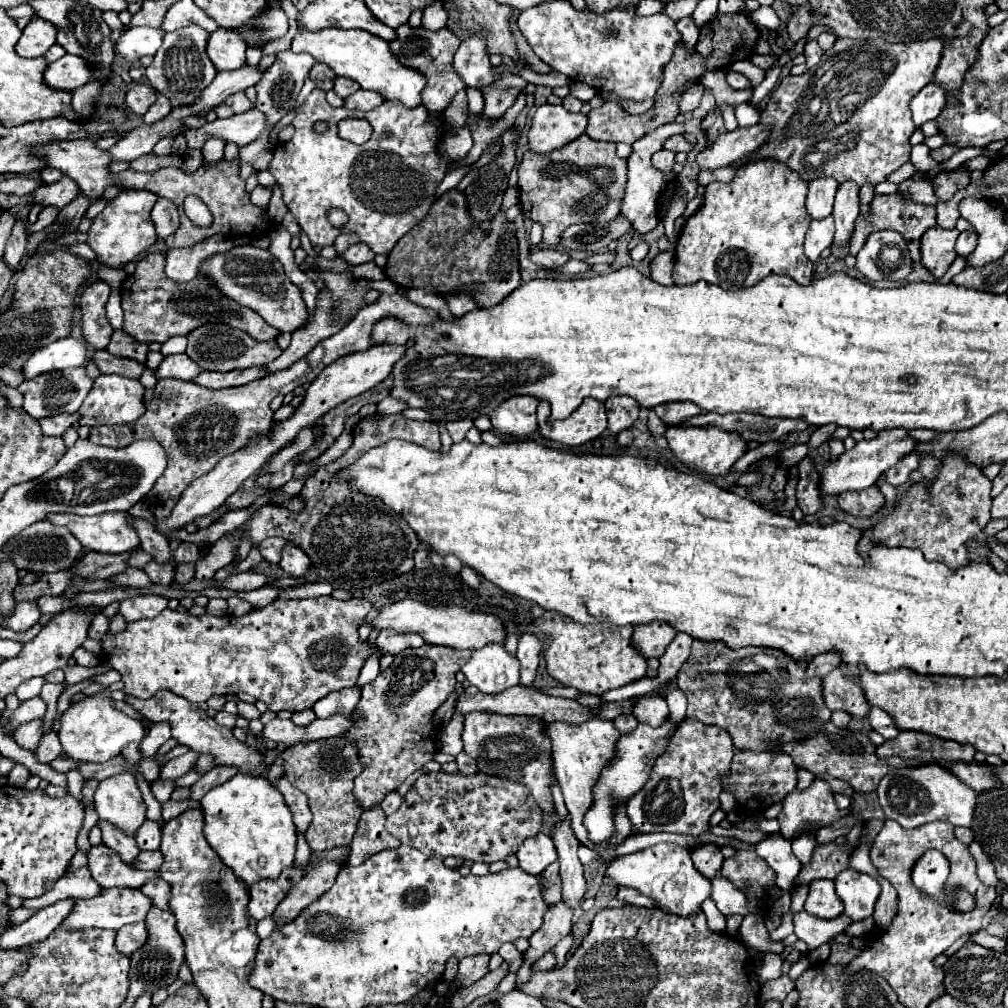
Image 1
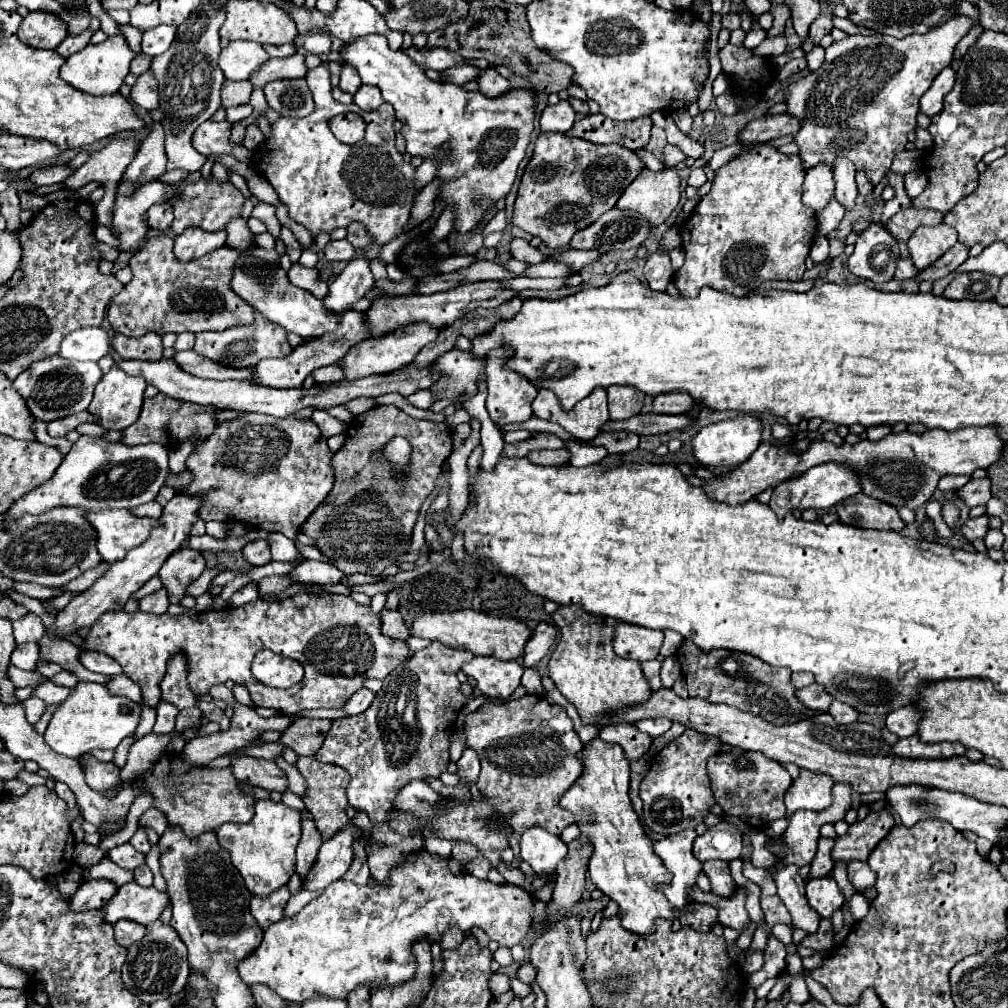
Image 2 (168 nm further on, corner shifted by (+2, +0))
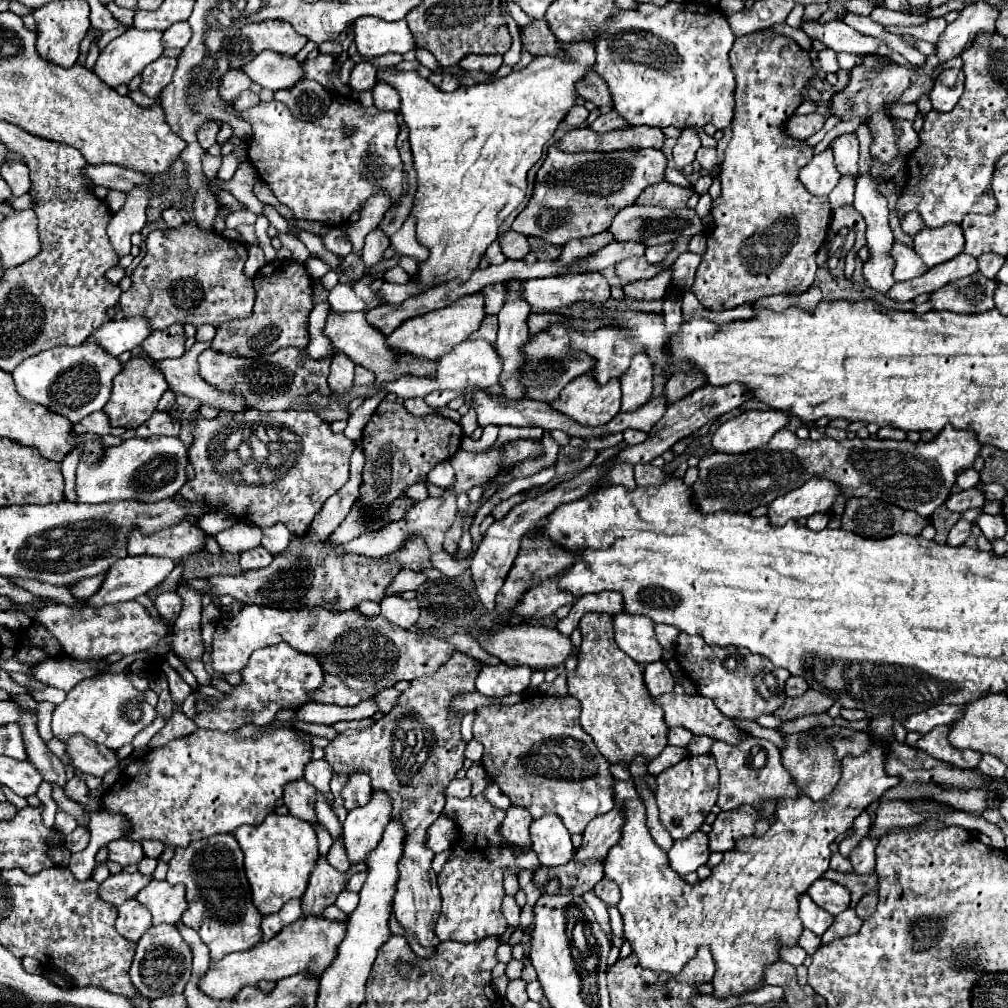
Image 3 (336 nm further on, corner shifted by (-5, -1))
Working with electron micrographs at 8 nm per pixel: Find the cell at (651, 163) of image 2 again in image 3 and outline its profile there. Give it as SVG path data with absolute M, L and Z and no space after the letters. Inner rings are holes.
M668 167L668 169L664 171L664 177L666 177L666 181L678 183L678 185L682 185L682 187L692 187L690 181L688 181L688 179L678 171L678 169L670 169L670 167Z

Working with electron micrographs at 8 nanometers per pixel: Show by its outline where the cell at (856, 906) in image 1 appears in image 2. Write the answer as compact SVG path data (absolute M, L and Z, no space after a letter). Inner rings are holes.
M853 860L853 862L847 866L847 870L849 870L849 880L851 880L851 884L855 886L855 890L863 892L865 888L869 888L869 886L875 884L877 874L869 868L867 862Z

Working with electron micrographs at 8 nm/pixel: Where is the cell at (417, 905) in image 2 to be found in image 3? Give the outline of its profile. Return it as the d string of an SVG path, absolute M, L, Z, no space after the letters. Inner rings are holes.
M300 917L294 921L294 925L284 927L278 935L274 935L274 939L210 963L208 973L200 979L200 989L212 999L232 999L242 987L256 985L262 979L280 981L302 971L306 971L310 977L318 977L338 955L338 945L346 935L346 923L348 921L332 921L326 917Z

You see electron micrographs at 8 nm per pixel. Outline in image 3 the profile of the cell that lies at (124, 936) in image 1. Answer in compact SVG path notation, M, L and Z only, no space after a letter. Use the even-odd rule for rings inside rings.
M128 899L124 905L118 907L116 931L130 941L138 941L150 929L150 913L138 901Z

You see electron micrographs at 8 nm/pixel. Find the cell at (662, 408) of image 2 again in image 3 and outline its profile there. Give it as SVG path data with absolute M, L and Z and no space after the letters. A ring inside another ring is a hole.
M678 373L678 375L672 375L666 383L666 389L664 389L664 399L666 399L666 405L668 403L676 403L678 399L684 399L686 395L690 395L692 391L696 391L698 387L702 387L706 381L704 381L704 375L702 373Z

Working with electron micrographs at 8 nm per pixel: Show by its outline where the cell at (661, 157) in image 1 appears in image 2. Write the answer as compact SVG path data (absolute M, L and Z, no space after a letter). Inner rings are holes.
M667 144L665 146L665 150L663 150L663 154L665 154L665 168L675 168L679 162L683 162L687 156L677 148L677 146L671 146L671 144Z

